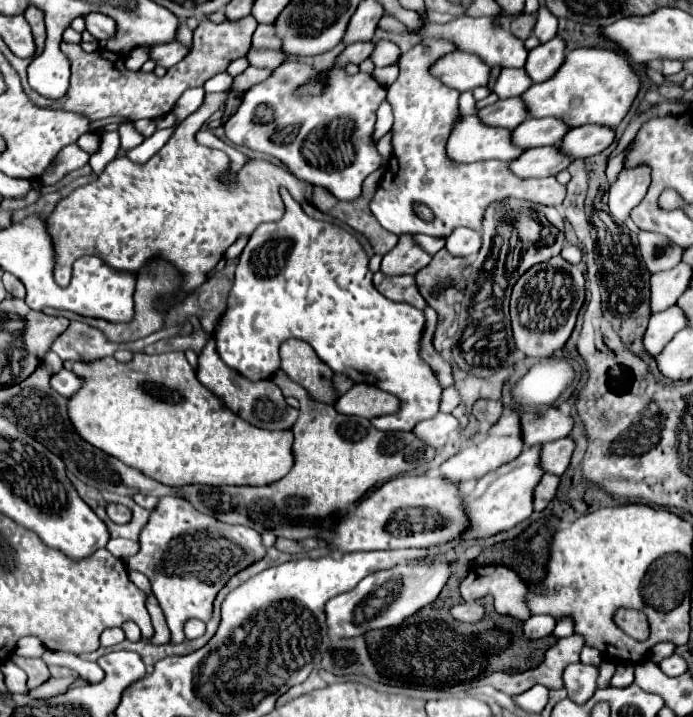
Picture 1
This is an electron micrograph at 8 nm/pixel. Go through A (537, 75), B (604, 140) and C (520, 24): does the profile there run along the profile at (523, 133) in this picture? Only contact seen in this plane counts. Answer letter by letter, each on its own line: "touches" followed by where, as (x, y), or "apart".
A: apart
B: touches (562, 137)
C: apart

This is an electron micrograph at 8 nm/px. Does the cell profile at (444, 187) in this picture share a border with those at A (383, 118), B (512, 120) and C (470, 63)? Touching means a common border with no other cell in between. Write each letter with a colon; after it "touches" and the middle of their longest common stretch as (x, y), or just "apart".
A: touches (391, 114)
B: apart
C: touches (439, 78)

